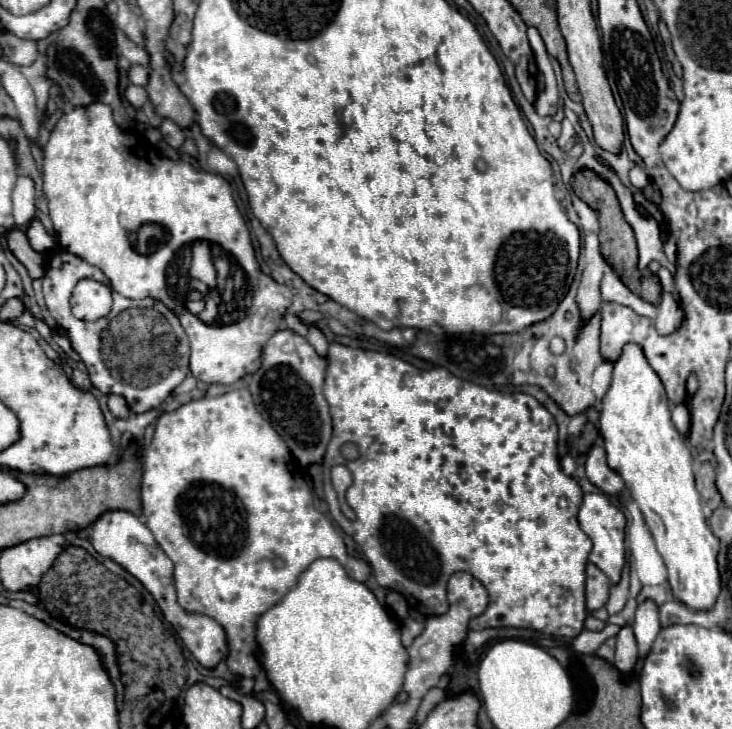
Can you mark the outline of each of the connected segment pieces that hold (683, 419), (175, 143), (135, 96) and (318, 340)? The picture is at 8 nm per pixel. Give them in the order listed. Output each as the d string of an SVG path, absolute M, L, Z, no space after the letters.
M680 403L673 407L672 411L672 421L676 429L685 435L690 428L690 411L686 404Z
M165 119L159 131L161 131L163 139L165 139L171 147L175 147L175 149L179 149L179 147L183 145L183 141L185 141L185 131L183 131L175 121L171 121L171 119Z
M129 85L125 91L125 97L133 109L141 109L143 103L147 103L147 91L145 87L139 87L139 85Z
M309 325L309 335L307 335L307 341L315 347L315 351L321 355L321 357L325 357L327 355L327 339L325 339L325 335L323 335L323 331L317 327L317 325Z

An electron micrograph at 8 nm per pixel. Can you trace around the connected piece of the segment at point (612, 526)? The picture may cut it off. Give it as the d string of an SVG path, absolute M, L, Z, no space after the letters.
M601 492L587 493L583 497L579 509L579 525L593 541L593 549L589 553L589 561L595 563L611 583L617 583L621 578L621 569L625 565L625 515L611 503L609 496Z

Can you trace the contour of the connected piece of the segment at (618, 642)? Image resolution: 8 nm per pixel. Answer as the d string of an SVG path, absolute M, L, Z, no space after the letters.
M623 625L619 635L615 637L614 665L621 673L631 673L633 665L637 661L637 641L633 635L631 625Z

